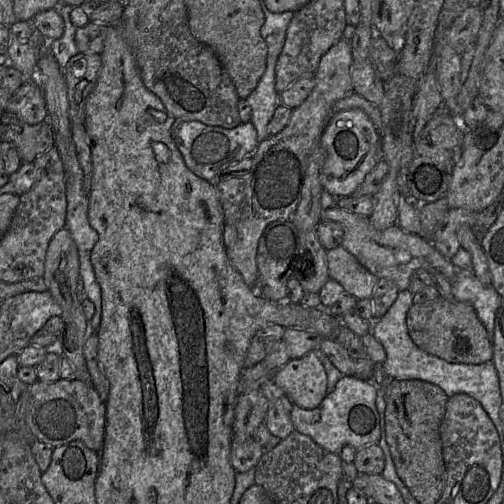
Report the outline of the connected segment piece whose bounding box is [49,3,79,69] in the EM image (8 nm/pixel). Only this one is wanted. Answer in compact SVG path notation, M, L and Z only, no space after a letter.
M60 3L55 9L63 18L64 32L60 38L49 41L49 51L55 57L60 68L64 69L69 60L79 53L75 44L77 27L71 21L73 7Z

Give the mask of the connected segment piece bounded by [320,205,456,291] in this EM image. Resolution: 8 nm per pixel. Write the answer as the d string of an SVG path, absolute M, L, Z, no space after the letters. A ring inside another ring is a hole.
M336 205L330 209L322 209L320 218L321 221L340 224L344 230L341 246L378 279L385 278L394 282L399 291L405 291L408 288L412 274L420 268L436 269L449 281L455 278L456 266L441 255L430 240L420 235L408 233L398 224L385 230L377 230L371 224L369 217L351 213Z

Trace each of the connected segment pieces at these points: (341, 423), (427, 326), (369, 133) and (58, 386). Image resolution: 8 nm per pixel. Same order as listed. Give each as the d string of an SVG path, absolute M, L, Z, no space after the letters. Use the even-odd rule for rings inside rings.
M342 376L334 390L314 409L304 409L293 404L291 420L294 429L309 436L323 449L339 454L344 447L359 449L377 444L380 439L380 417L376 407L378 386L356 376Z
M441 297L414 304L408 311L406 324L412 341L423 351L450 363L483 364L492 361L493 343L473 306Z
M360 109L333 114L322 134L320 144L326 154L320 171L320 182L324 190L335 198L351 196L383 159L381 135L367 114Z
M60 378L52 383L36 381L23 387L29 394L25 424L33 440L52 448L79 440L89 449L97 453L101 451L105 434L105 404L90 382Z

